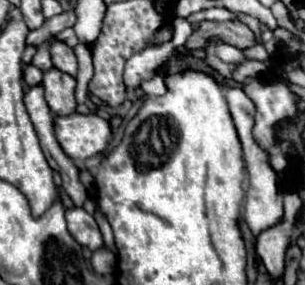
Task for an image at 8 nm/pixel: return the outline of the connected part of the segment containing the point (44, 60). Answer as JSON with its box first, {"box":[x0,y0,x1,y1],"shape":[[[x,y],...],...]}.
{"box":[31,37,55,71],"shape":[[[51,37],[49,41],[45,41],[45,43],[41,43],[37,47],[37,53],[35,53],[35,57],[33,57],[31,63],[35,67],[39,67],[41,71],[49,71],[53,67],[53,63],[51,63],[51,45],[53,43],[55,43],[55,37]]]}

